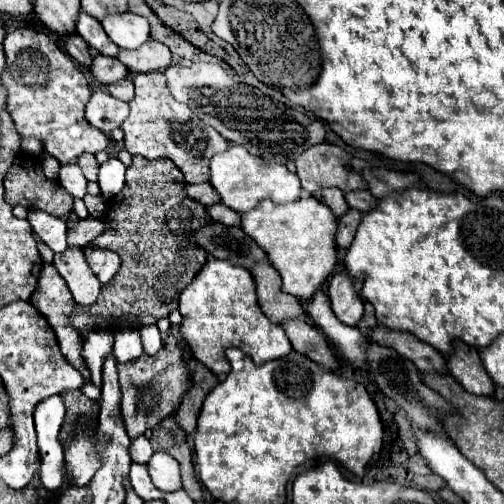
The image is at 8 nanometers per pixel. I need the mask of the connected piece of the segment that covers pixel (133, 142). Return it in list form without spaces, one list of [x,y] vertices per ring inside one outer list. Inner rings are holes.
[[[149,72],[149,74],[135,74],[135,98],[129,102],[131,114],[123,122],[125,132],[125,148],[131,156],[139,154],[147,160],[169,158],[175,166],[185,174],[187,184],[201,184],[209,182],[209,160],[217,152],[225,152],[229,142],[219,136],[211,126],[203,126],[195,114],[185,106],[179,104],[165,84],[163,72]]]

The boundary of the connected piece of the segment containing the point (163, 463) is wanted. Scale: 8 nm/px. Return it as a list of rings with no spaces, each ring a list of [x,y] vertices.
[[[155,452],[153,458],[149,460],[149,474],[153,484],[163,490],[163,492],[175,492],[181,490],[181,472],[179,472],[179,462],[167,454],[167,452]]]

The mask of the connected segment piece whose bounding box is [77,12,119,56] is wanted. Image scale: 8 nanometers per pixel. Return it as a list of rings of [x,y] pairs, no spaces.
[[[85,12],[79,14],[77,32],[79,32],[79,36],[81,36],[91,48],[97,48],[103,56],[117,56],[117,54],[119,54],[119,46],[109,40],[109,36],[105,34],[101,22],[95,20],[95,18],[91,18],[91,16],[85,14]]]

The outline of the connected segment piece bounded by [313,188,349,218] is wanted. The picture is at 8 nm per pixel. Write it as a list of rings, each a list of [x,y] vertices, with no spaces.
[[[321,188],[321,190],[315,192],[313,196],[315,196],[319,202],[327,204],[337,218],[341,218],[341,216],[349,210],[349,204],[347,204],[347,200],[345,200],[345,192],[341,192],[339,188]]]

